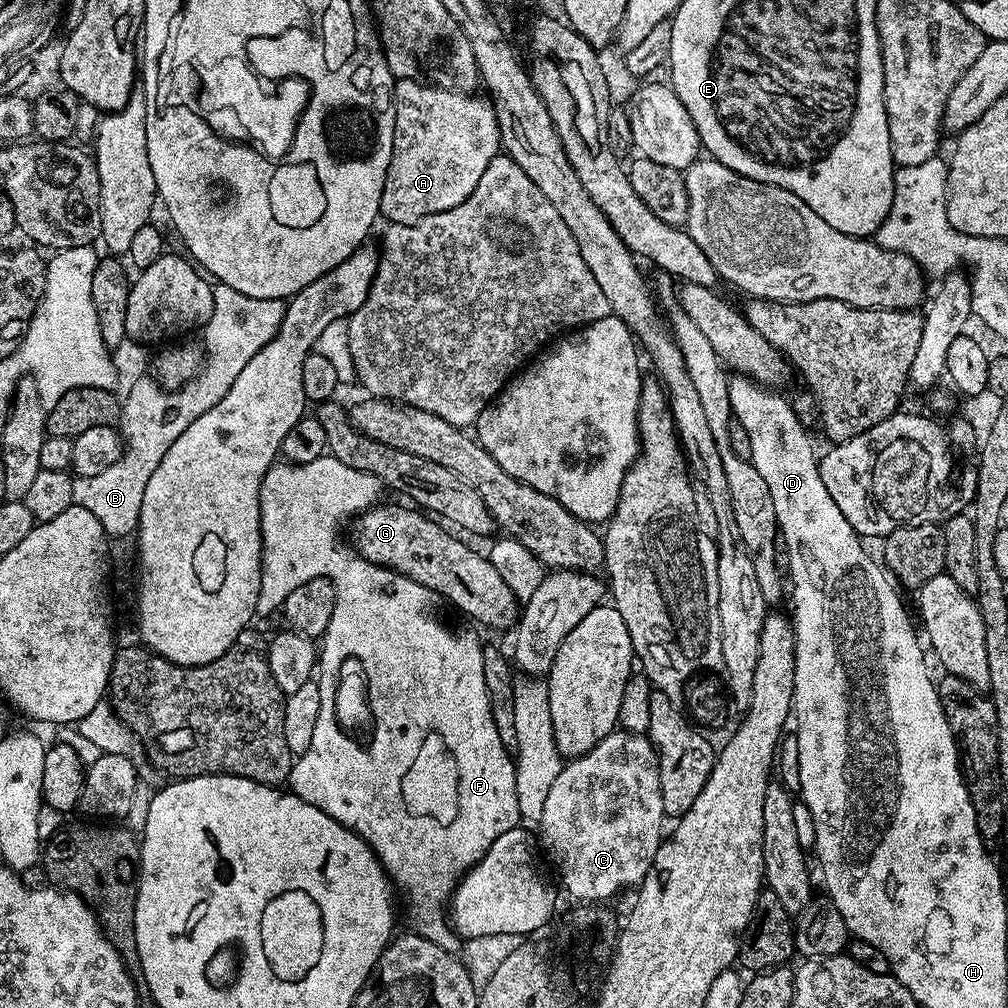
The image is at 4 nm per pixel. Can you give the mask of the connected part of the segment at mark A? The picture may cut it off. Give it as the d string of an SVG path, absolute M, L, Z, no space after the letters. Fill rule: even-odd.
M397 79L395 81L394 105L396 117L393 126L393 150L392 161L389 162L388 173L385 175L384 189L380 198L380 216L383 219L393 220L396 226L404 224L413 224L417 220L426 218L430 214L438 214L439 211L451 210L458 206L459 203L465 202L471 196L471 192L478 186L479 178L482 173L480 168L486 170L484 164L484 156L480 156L480 152L476 152L476 148L495 148L501 151L500 144L500 125L496 116L488 116L488 112L484 112L484 108L480 108L480 104L472 104L475 95L465 94L463 91L453 90L451 87L437 86L432 84L420 84L419 79Z

